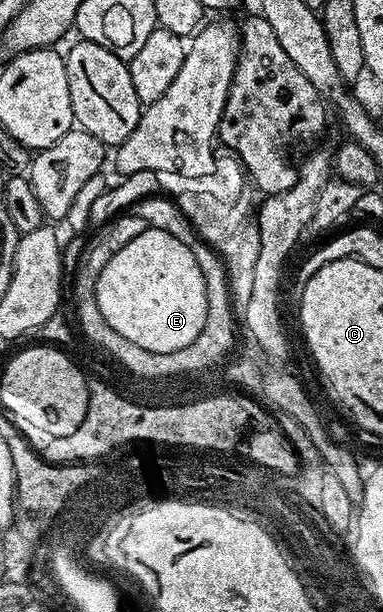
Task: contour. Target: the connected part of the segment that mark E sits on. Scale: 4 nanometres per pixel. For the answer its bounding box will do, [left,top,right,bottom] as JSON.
[96,227,210,354]

